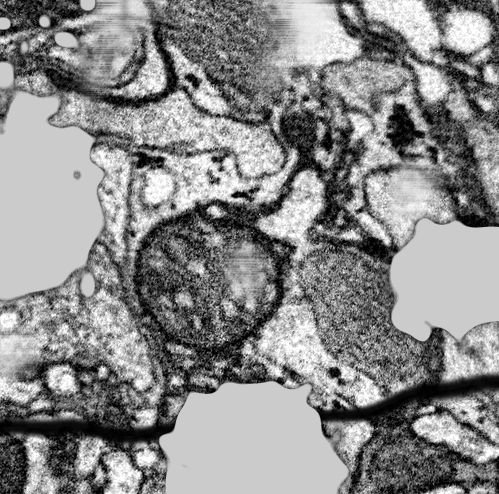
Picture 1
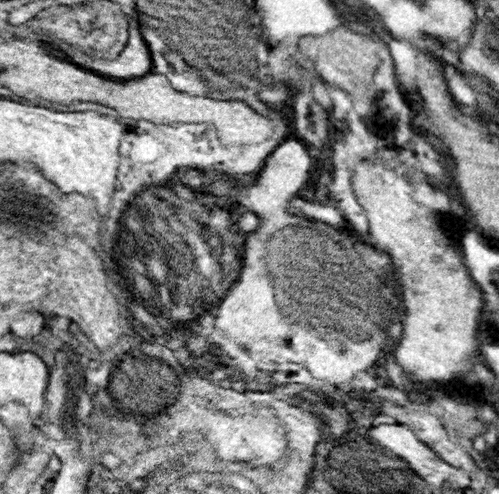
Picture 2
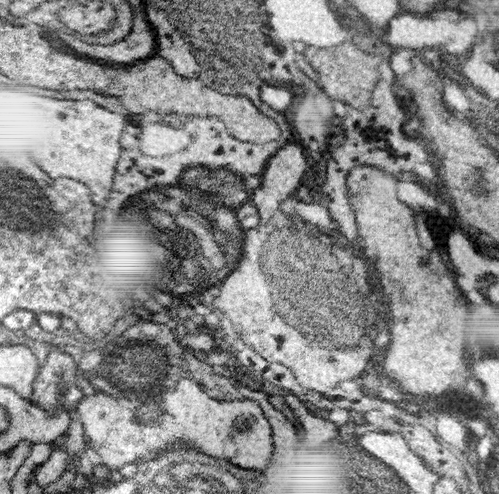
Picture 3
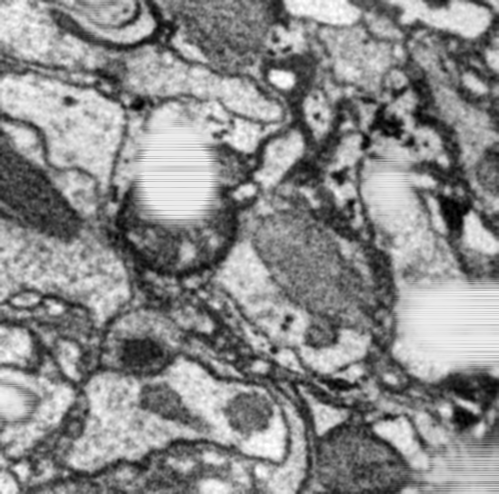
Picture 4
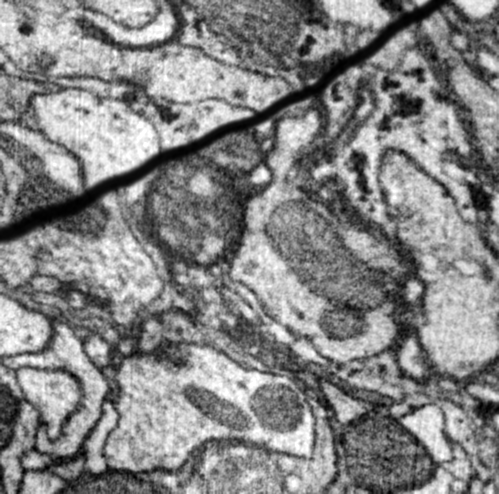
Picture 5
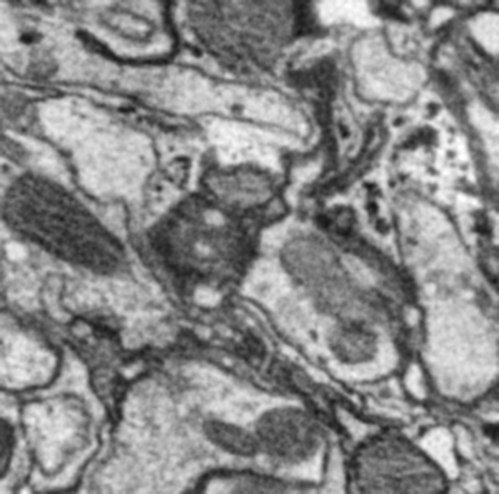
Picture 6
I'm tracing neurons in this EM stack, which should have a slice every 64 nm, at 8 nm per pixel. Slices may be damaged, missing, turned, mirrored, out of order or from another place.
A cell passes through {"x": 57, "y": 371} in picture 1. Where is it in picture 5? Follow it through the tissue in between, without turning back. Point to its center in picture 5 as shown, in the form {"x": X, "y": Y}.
{"x": 47, "y": 285}

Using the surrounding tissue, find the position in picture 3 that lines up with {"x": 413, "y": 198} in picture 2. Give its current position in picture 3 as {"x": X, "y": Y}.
{"x": 401, "y": 196}

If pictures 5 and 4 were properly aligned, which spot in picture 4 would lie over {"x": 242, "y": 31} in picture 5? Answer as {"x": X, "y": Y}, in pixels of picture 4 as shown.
{"x": 212, "y": 32}

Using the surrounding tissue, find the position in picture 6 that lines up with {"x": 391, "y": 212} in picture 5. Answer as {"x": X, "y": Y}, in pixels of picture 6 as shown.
{"x": 399, "y": 239}

